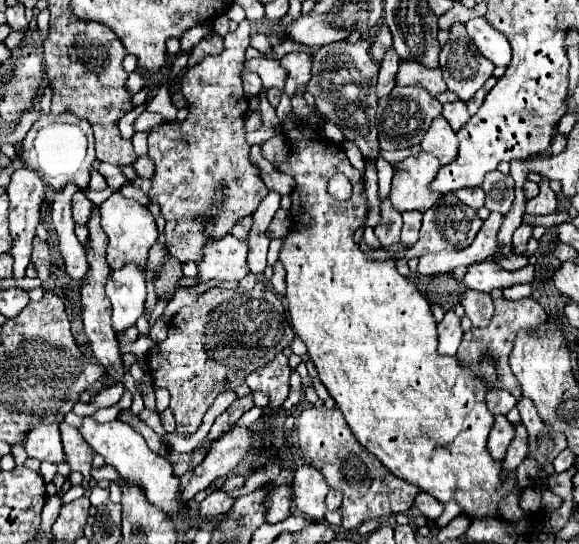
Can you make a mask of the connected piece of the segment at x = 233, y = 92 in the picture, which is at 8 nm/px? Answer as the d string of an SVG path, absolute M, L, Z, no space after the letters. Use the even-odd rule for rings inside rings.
M245 18L239 22L239 28L235 32L229 32L225 36L225 50L219 54L219 56L207 56L203 62L199 62L199 66L191 68L187 74L183 74L181 79L181 91L187 102L189 102L189 116L183 120L183 122L161 122L157 124L153 130L149 130L149 152L147 156L153 160L155 164L155 174L151 176L151 190L149 190L149 200L159 204L161 208L161 216L167 220L165 224L165 242L167 242L167 250L169 254L173 254L179 262L187 262L187 260L195 260L199 262L203 258L203 248L209 244L209 242L215 242L215 240L221 240L223 236L231 234L231 228L245 216L253 216L257 206L261 204L261 200L267 196L267 186L259 174L259 168L251 162L249 158L249 152L251 152L251 144L245 140L245 114L247 114L247 98L245 98L245 92L243 92L243 84L241 84L241 72L243 72L243 60L245 60L245 50L249 46L249 40L251 40L251 22ZM193 84L197 84L199 88L191 88Z

